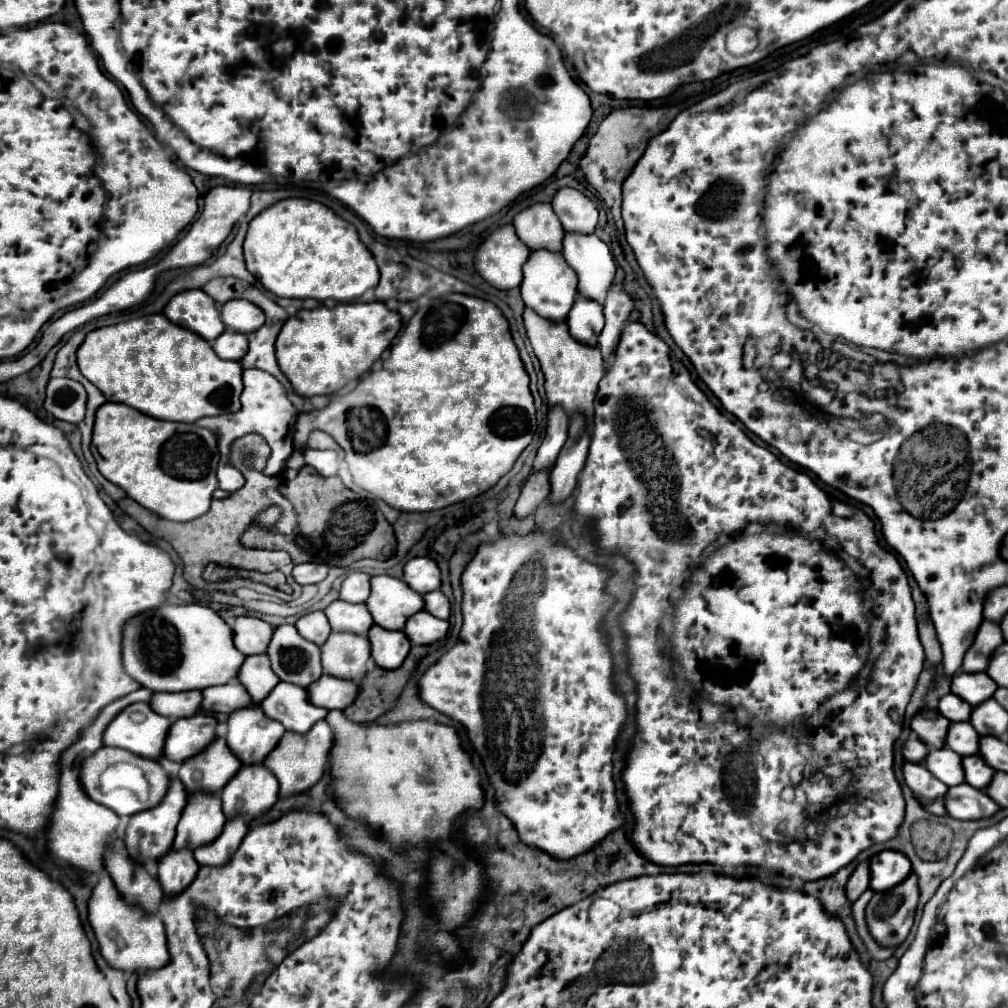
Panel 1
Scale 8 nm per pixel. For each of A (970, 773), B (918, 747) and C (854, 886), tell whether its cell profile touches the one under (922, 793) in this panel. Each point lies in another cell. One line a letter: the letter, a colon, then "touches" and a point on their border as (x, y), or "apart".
A: apart
B: touches (913, 761)
C: apart

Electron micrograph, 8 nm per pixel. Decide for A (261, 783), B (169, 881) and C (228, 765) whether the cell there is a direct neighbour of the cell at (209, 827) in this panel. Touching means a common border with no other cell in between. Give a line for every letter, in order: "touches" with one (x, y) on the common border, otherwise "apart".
A: touches (222, 805)
B: touches (183, 848)
C: touches (204, 790)

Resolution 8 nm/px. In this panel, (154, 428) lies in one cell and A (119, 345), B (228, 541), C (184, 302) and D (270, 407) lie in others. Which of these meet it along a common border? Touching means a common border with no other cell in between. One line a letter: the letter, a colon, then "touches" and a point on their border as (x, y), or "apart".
A: touches (149, 415)
B: touches (164, 517)
C: apart
D: touches (216, 446)

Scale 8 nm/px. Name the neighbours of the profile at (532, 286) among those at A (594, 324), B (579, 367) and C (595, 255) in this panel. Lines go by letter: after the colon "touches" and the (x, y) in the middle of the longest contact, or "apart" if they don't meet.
A: touches (571, 307)
B: touches (541, 315)
C: touches (573, 269)

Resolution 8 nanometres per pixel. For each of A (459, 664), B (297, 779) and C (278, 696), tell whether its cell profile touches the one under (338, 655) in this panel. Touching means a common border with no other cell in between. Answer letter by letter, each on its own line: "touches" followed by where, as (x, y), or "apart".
A: apart
B: apart
C: apart

